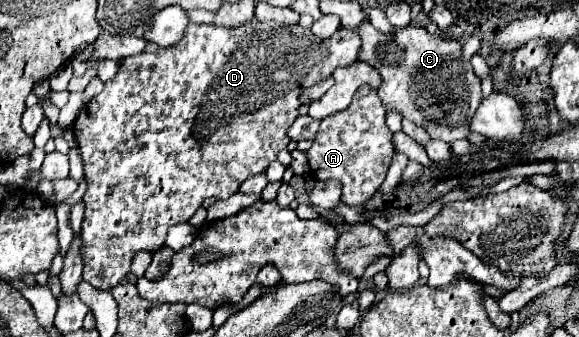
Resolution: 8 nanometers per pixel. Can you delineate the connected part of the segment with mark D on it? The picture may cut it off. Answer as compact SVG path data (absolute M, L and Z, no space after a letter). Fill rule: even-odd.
M255 18L249 24L235 28L235 30L209 26L209 24L189 24L185 38L179 44L167 46L167 48L161 48L157 44L149 44L141 54L123 58L115 78L107 80L103 92L99 96L95 96L93 100L89 100L81 108L81 112L79 112L79 116L73 124L75 140L77 140L79 152L81 152L83 162L85 162L85 180L89 184L87 192L83 196L85 218L83 218L83 224L81 224L81 248L79 248L81 258L83 258L83 266L85 266L83 280L89 282L91 286L99 288L99 290L115 288L119 284L119 280L123 280L131 272L133 256L141 250L157 252L165 244L167 230L171 226L179 224L179 222L189 222L189 218L197 212L197 208L203 206L205 198L209 198L209 196L229 198L231 194L235 194L239 190L243 180L247 180L251 174L265 172L267 166L277 158L277 152L287 148L287 144L289 144L287 128L297 118L295 100L299 98L299 94L307 86L313 86L321 80L327 80L333 74L335 68L355 64L359 60L357 58L359 50L361 50L361 38L353 30L339 28L331 38L319 40L307 28L301 28L299 24L297 26L281 26L281 24L273 24L273 22L259 22Z

